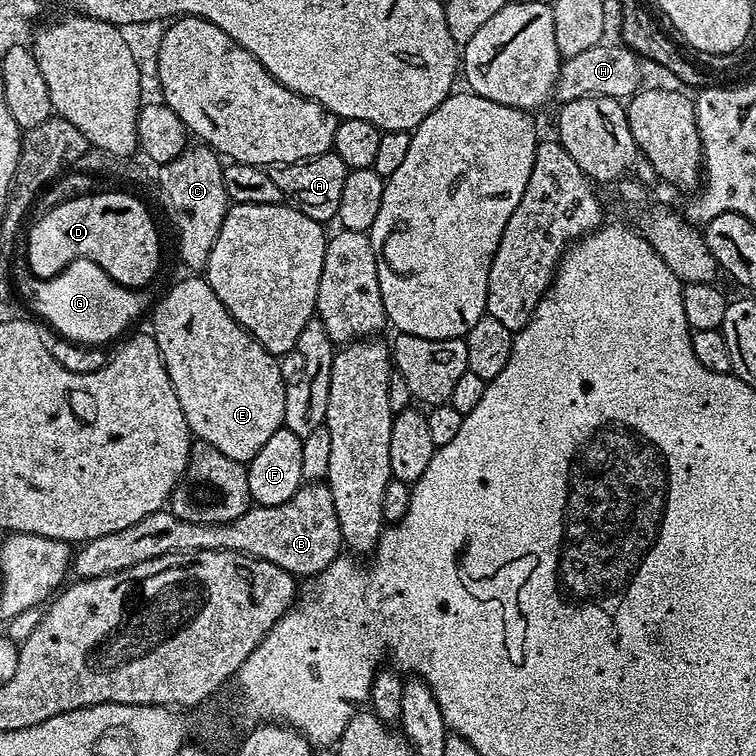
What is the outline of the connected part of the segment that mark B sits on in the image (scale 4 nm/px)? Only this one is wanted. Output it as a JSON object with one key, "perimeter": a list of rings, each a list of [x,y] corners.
{"perimeter":[[[308,482],[296,491],[290,502],[282,502],[282,506],[249,507],[229,524],[191,524],[179,520],[170,510],[161,510],[142,518],[142,522],[134,522],[134,526],[126,526],[126,530],[81,543],[74,556],[74,572],[77,577],[89,580],[171,552],[198,550],[241,552],[274,562],[274,566],[282,566],[282,570],[297,578],[316,576],[342,552],[334,494],[330,494],[327,483]]]}

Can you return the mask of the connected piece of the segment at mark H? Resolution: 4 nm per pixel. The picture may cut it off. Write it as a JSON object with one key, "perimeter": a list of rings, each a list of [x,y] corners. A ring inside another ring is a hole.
{"perimeter":[[[603,42],[590,46],[590,50],[581,50],[578,54],[567,57],[561,63],[560,73],[556,79],[554,96],[560,104],[574,102],[574,98],[590,98],[591,96],[605,96],[623,101],[631,98],[640,91],[641,57],[623,43],[605,44]]]}

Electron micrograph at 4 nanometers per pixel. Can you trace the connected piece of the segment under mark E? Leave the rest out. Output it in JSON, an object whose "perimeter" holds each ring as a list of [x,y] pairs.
{"perimeter":[[[188,274],[166,292],[151,309],[150,334],[158,342],[189,432],[195,439],[214,446],[214,450],[222,450],[226,458],[252,460],[284,422],[286,379],[280,373],[281,361],[271,356],[218,302],[218,294],[214,294],[207,279]]]}

